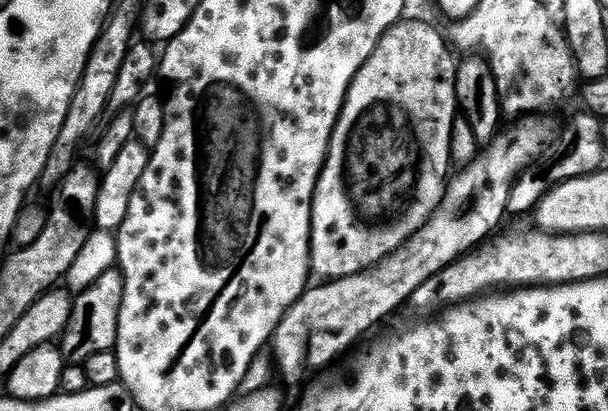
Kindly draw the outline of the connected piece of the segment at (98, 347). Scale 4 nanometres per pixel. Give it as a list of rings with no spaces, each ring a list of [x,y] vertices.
[[[116,269],[102,273],[93,284],[75,296],[69,323],[58,339],[65,364],[82,365],[90,357],[94,357],[94,353],[106,353],[115,348],[123,296],[124,276]]]

